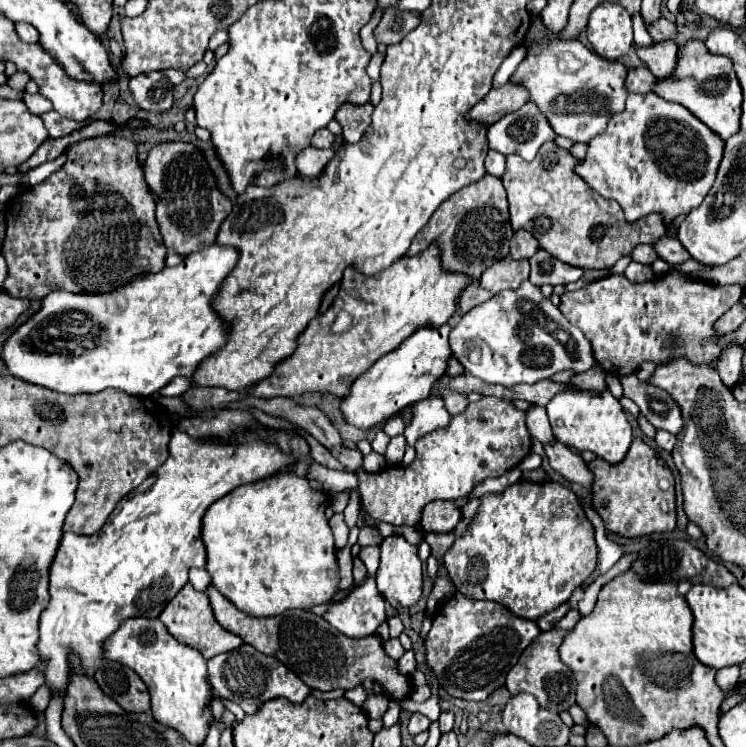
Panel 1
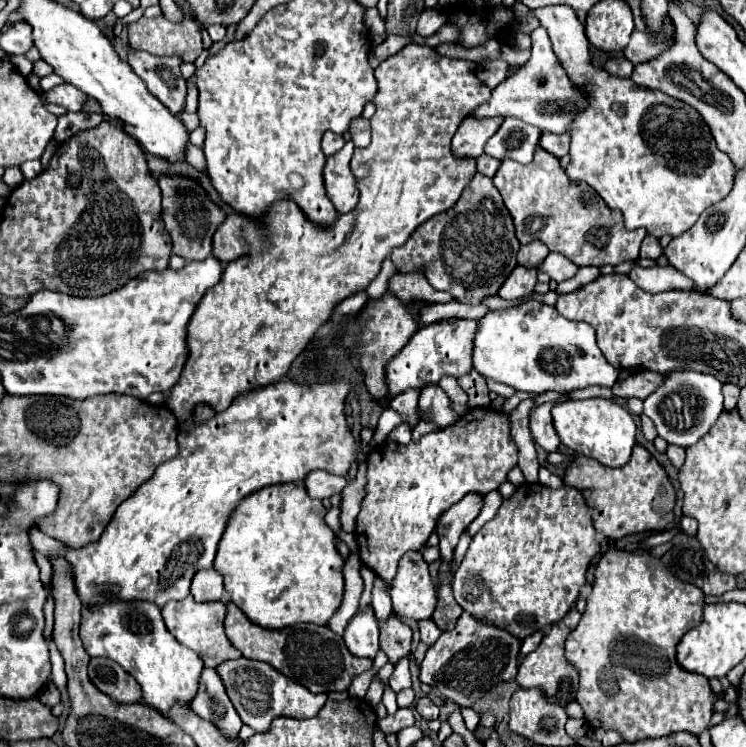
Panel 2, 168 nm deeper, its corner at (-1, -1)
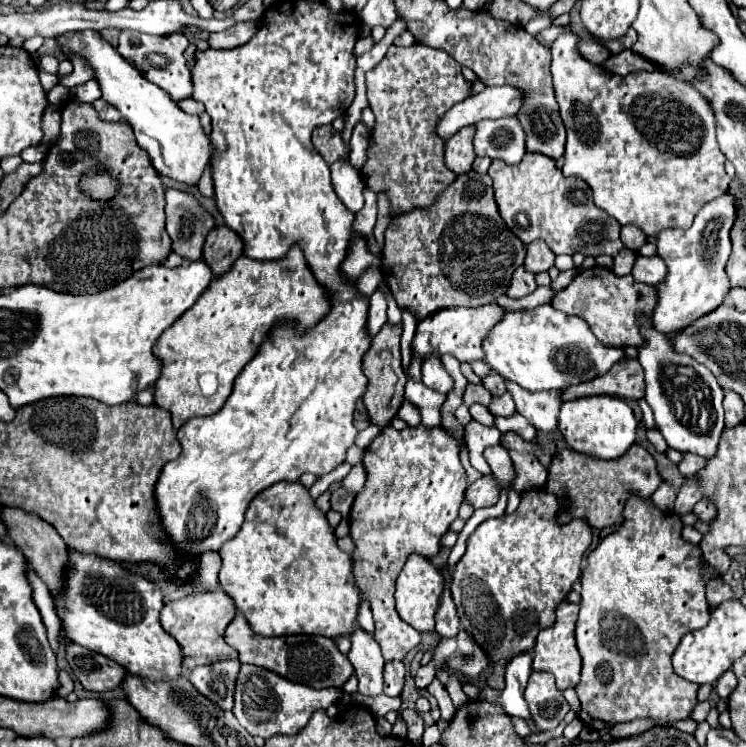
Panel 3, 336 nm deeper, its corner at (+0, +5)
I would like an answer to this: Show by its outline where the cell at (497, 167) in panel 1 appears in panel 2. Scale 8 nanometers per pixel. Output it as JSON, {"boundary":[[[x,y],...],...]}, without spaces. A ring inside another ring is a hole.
{"boundary":[[[482,154],[482,156],[478,156],[476,160],[478,160],[478,172],[480,172],[480,174],[486,174],[486,176],[490,176],[490,178],[496,174],[496,170],[498,170],[498,166],[500,166],[500,160],[496,160],[496,158],[488,156],[488,154]]]}

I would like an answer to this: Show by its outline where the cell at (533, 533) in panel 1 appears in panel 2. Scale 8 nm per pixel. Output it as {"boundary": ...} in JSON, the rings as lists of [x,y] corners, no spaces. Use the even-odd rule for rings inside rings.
{"boundary":[[[540,482],[530,484],[530,488],[528,484],[522,484],[510,498],[502,500],[496,516],[472,538],[452,582],[454,598],[466,612],[482,616],[484,620],[494,622],[496,626],[502,626],[516,638],[524,640],[532,632],[562,620],[578,600],[578,592],[586,584],[586,572],[592,558],[600,552],[594,534],[592,510],[586,506],[580,490],[568,486],[552,490]]]}

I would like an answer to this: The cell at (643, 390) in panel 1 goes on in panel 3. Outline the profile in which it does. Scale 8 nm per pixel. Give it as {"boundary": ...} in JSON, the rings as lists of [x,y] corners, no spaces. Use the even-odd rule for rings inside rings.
{"boundary":[[[639,314],[637,324],[645,342],[637,356],[645,370],[645,400],[653,410],[659,432],[665,436],[667,444],[679,452],[693,452],[703,458],[713,458],[719,444],[719,432],[725,428],[721,406],[725,392],[709,368],[691,356],[677,352],[669,336],[659,334],[647,316]]]}

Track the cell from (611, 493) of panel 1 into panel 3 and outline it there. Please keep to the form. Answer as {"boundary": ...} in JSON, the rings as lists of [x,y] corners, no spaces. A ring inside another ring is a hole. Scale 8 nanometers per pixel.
{"boundary":[[[633,444],[629,452],[625,452],[625,456],[617,460],[601,460],[597,456],[579,454],[565,448],[555,452],[547,474],[549,476],[545,482],[545,490],[555,494],[565,504],[556,516],[558,524],[579,518],[593,528],[619,526],[623,504],[627,502],[627,498],[633,494],[641,498],[649,498],[663,482],[655,468],[653,456],[643,446],[637,444]]]}

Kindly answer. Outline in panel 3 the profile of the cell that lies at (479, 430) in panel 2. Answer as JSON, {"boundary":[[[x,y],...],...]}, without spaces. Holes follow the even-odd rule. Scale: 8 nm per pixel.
{"boundary":[[[385,426],[379,436],[369,444],[363,456],[363,466],[367,472],[365,486],[355,496],[351,514],[349,514],[349,536],[355,542],[353,550],[353,574],[363,598],[369,602],[373,620],[375,620],[375,640],[381,646],[385,660],[403,660],[409,650],[421,644],[421,636],[415,628],[409,628],[395,610],[395,580],[403,570],[409,554],[421,554],[433,558],[441,548],[441,536],[449,530],[451,522],[459,514],[459,506],[467,488],[465,470],[459,462],[459,442],[439,426],[417,426],[395,430]]]}

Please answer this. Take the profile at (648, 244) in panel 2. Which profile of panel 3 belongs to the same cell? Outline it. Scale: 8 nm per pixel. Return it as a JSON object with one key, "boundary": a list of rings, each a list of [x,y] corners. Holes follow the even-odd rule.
{"boundary":[[[621,226],[621,242],[625,244],[625,248],[637,252],[643,244],[645,244],[647,236],[639,230],[639,228],[633,228],[633,226]]]}

